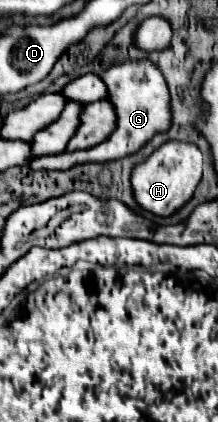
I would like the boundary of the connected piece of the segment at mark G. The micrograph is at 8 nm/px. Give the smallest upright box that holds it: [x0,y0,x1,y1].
[28,60,170,170]

